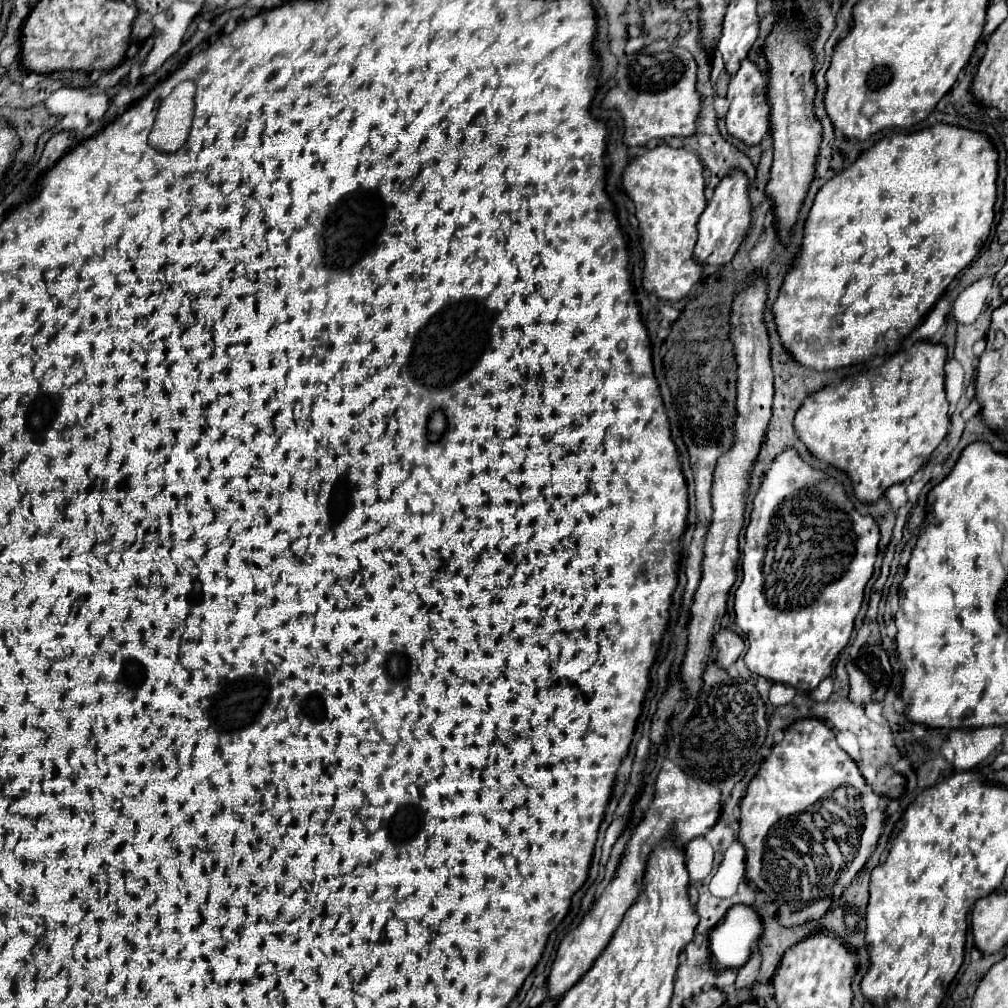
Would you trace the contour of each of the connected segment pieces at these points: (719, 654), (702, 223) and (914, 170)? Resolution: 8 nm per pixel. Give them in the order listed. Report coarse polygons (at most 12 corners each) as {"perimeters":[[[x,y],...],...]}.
{"perimeters":[[[721,628],[715,638],[713,658],[729,668],[745,644],[743,638]],[[729,172],[699,218],[693,258],[725,266],[751,222],[749,180]],[[935,124],[825,182],[771,308],[821,372],[975,260],[997,150]]]}

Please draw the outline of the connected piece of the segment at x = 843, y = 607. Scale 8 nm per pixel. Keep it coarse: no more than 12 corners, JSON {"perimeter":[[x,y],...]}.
{"perimeter":[[785,450],[745,532],[751,672],[811,692],[879,528]]}

